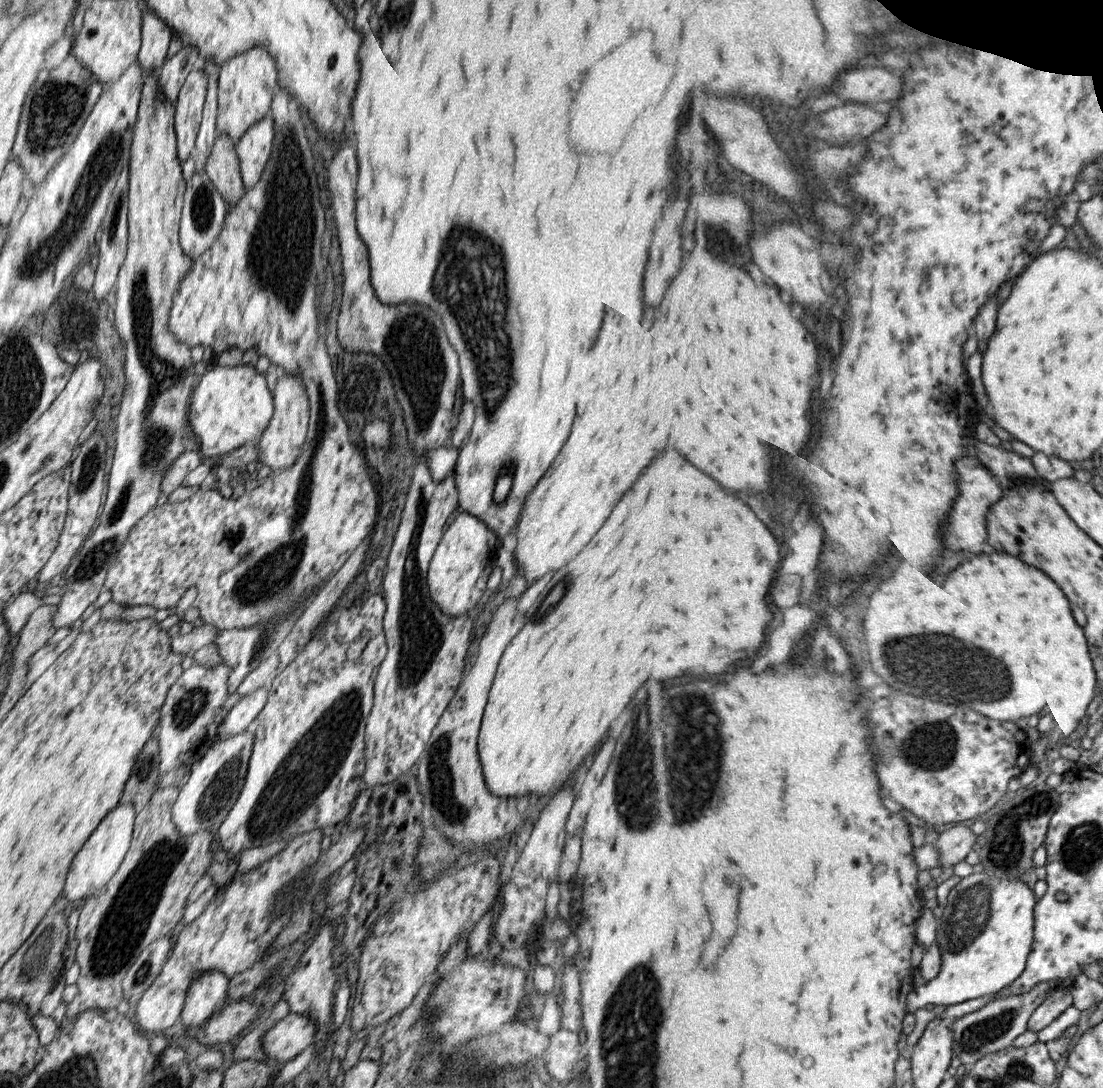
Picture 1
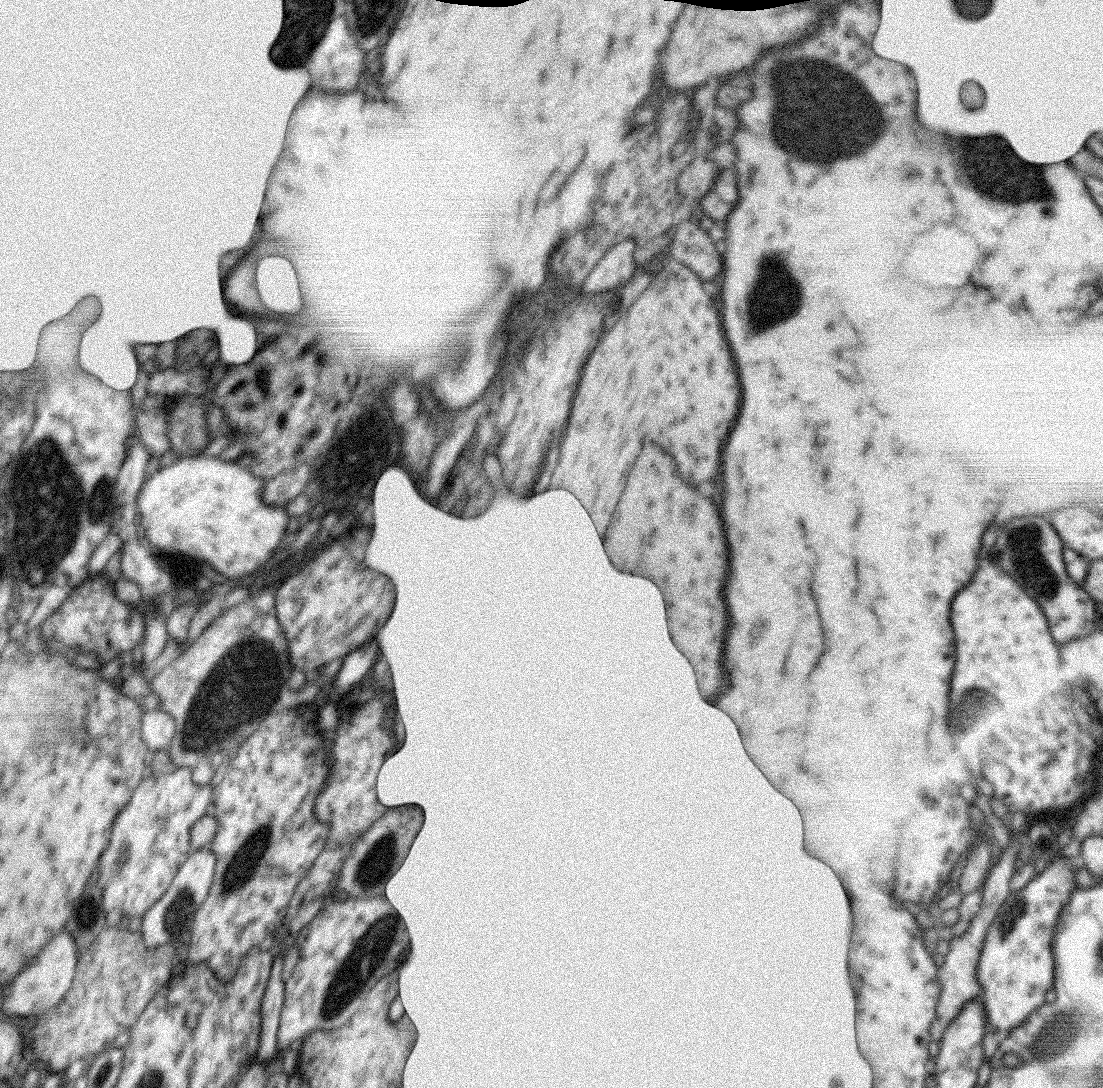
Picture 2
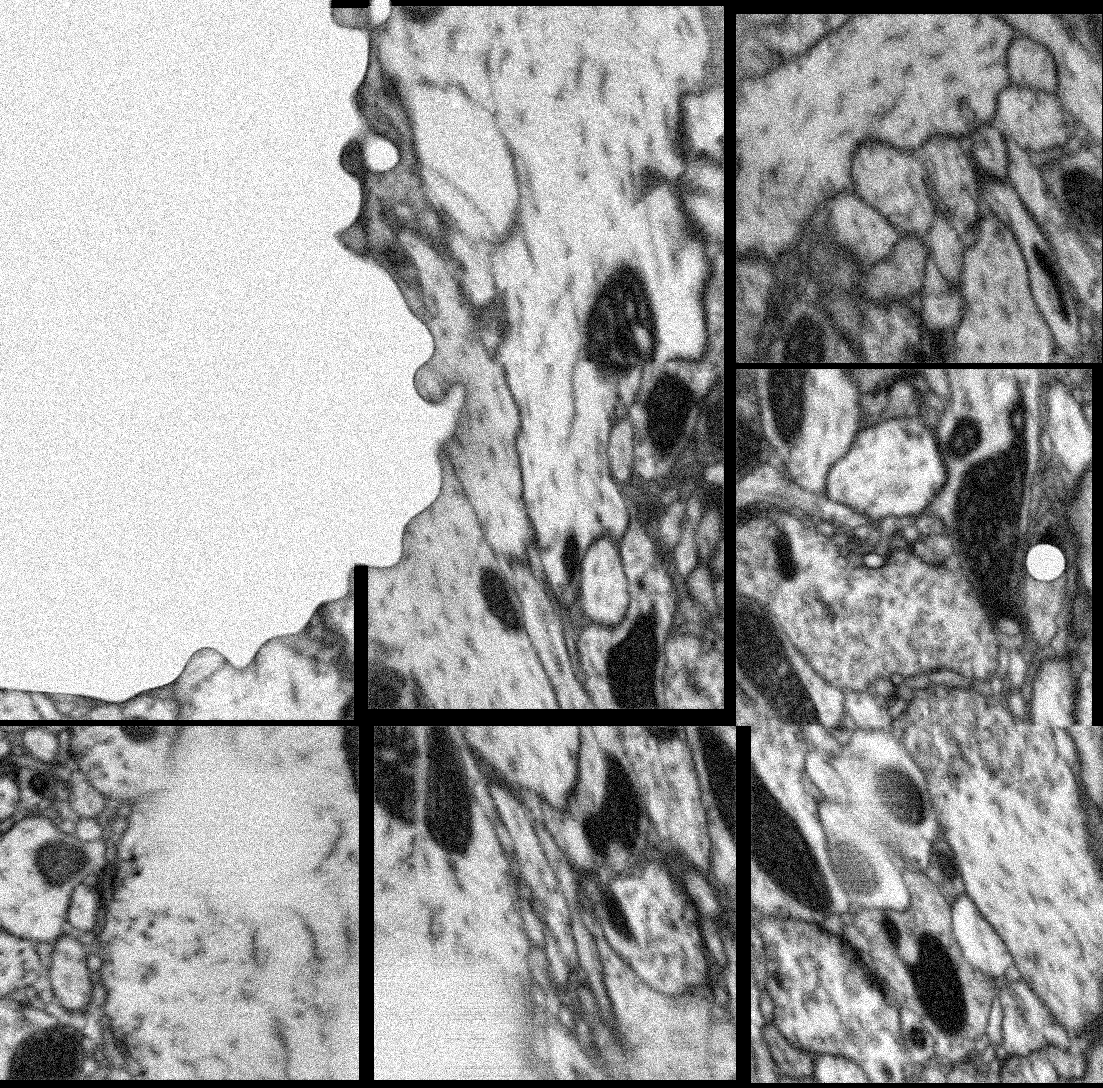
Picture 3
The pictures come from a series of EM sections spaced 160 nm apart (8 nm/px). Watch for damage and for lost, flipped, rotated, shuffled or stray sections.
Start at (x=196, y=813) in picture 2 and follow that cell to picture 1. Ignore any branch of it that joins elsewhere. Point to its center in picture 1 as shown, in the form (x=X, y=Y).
(x=196, y=701)

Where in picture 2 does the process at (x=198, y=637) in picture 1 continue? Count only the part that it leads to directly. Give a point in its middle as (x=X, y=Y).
(x=156, y=728)

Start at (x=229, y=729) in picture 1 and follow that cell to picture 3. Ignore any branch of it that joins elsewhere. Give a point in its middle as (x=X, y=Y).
(x=822, y=773)

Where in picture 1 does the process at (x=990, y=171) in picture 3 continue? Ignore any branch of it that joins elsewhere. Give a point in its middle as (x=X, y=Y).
(x=155, y=40)

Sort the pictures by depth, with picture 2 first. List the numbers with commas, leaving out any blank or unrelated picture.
2, 3, 1

